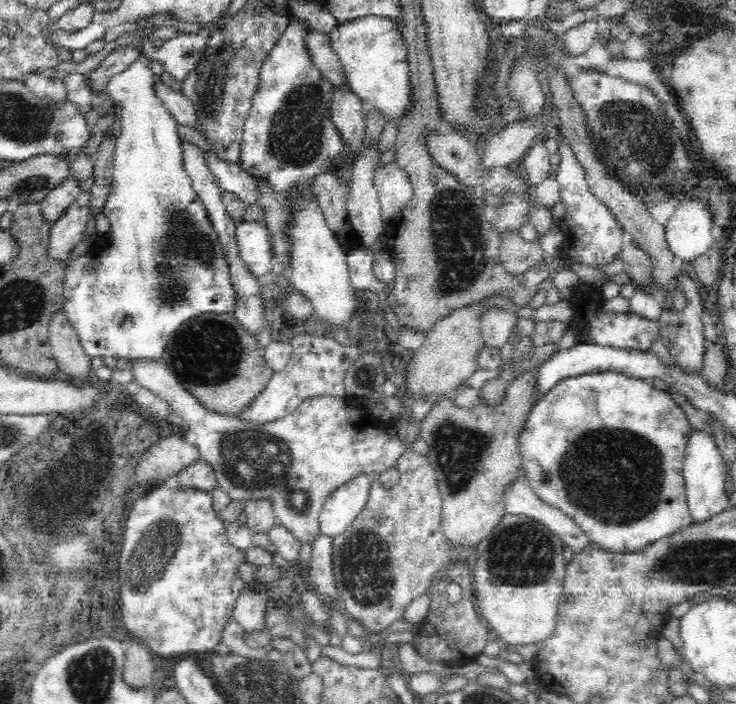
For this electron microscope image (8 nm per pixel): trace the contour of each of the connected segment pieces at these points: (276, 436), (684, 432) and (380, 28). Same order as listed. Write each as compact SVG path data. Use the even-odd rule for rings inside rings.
M134 360L130 362L134 368L134 382L152 392L156 398L166 402L174 414L178 414L186 422L186 442L198 448L200 462L208 462L216 474L218 486L232 498L232 502L246 502L246 500L266 500L274 506L276 524L284 526L300 544L314 544L320 532L320 512L324 502L330 498L334 490L342 484L354 480L358 474L372 474L380 478L384 472L398 466L400 456L408 450L400 438L390 438L390 422L372 416L372 412L358 404L356 396L346 398L312 398L300 404L296 412L286 418L274 420L270 424L258 424L248 420L238 420L234 416L216 414L214 410L206 408L188 390L184 390L174 374L166 368L162 360Z
M592 372L592 374L566 378L566 380L560 380L552 388L552 392L548 392L528 414L526 428L520 436L524 480L542 502L570 516L578 524L580 532L590 540L590 544L604 548L604 552L618 552L618 554L642 552L644 548L650 548L650 544L658 540L666 540L674 536L676 532L682 532L694 524L688 510L688 502L686 502L686 482L684 482L684 460L686 460L686 444L688 444L690 432L692 432L692 426L688 422L688 416L682 412L682 408L676 406L672 396L660 384L650 384L646 380L630 378L618 372Z
M362 16L358 20L336 26L328 34L330 46L338 56L346 82L356 96L362 98L368 110L378 110L388 122L402 120L410 110L412 78L408 62L408 46L402 32L396 30L394 20L386 16Z

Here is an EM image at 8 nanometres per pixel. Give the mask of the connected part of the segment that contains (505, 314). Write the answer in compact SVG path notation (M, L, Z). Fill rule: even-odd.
M486 310L480 318L480 334L490 348L502 348L518 322L516 310Z

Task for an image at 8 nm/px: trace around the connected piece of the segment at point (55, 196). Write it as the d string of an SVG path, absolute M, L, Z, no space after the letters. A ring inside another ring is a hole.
M66 178L60 186L56 186L44 200L42 200L42 218L44 222L56 224L58 218L72 206L72 202L80 196L82 188L74 178Z

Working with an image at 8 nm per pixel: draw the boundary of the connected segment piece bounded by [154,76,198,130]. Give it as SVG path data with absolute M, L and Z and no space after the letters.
M154 76L154 90L156 90L156 96L162 100L162 104L168 108L168 112L172 114L172 118L176 120L176 124L192 126L194 130L198 130L196 110L192 102L182 94L182 90L174 90L166 86L162 82L162 76Z

